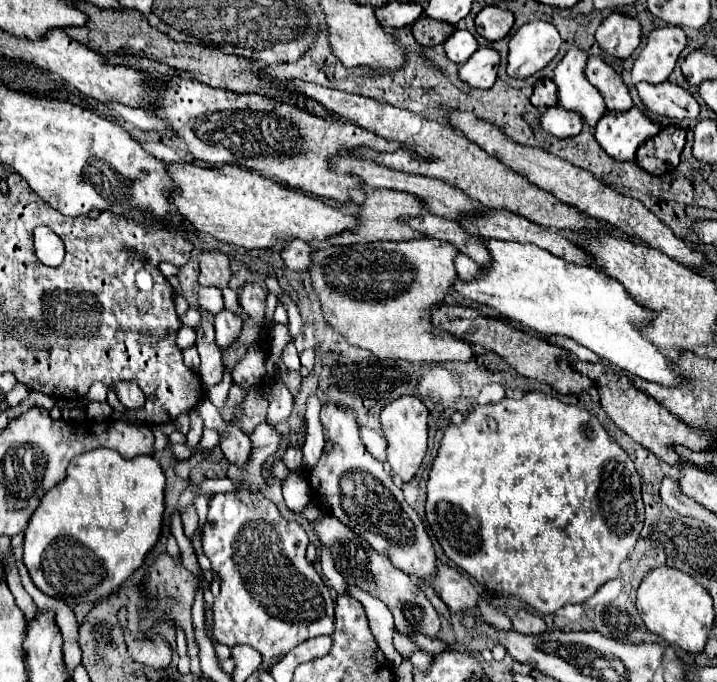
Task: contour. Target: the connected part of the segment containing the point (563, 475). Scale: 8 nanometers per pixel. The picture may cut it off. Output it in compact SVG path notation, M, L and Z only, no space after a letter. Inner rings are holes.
M528 392L518 400L504 398L502 402L496 402L496 404L476 406L460 424L450 424L444 430L444 436L438 448L438 456L432 464L430 478L426 484L426 520L436 540L440 542L444 554L460 570L468 572L472 578L482 582L486 590L500 592L504 596L514 596L542 614L552 614L554 610L566 604L582 604L598 590L598 586L618 576L620 564L632 552L638 540L638 534L642 530L644 504L640 496L640 476L634 468L634 462L618 446L618 442L610 434L604 432L596 416L592 416L584 408L562 404L554 396L548 396L542 392Z

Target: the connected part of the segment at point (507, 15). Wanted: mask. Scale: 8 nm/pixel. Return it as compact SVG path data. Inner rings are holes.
M486 6L476 16L476 32L488 42L502 40L510 32L512 24L514 24L514 14L498 6Z

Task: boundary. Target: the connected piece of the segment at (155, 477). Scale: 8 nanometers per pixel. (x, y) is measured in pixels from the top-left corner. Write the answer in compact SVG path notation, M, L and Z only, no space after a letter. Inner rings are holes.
M98 448L74 456L66 478L50 488L24 530L24 566L48 596L76 606L116 590L156 544L162 530L164 474L150 456L124 460L116 450Z

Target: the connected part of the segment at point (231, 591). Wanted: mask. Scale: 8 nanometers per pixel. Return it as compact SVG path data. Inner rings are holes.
M260 492L214 494L208 506L202 548L212 562L212 570L220 576L220 594L212 606L216 640L226 646L248 644L256 648L264 660L272 660L308 638L330 636L334 632L334 600L320 574L306 562L306 530L296 522L284 520L276 504Z

